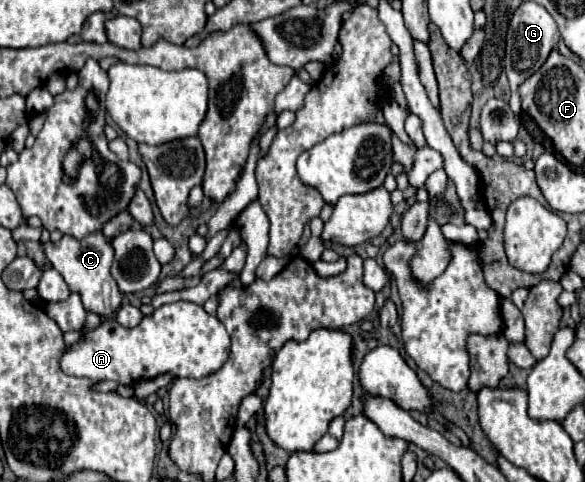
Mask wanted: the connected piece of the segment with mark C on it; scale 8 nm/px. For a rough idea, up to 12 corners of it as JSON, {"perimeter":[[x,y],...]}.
{"perimeter":[[101,232],[41,244],[87,312],[109,318],[123,292]]}

